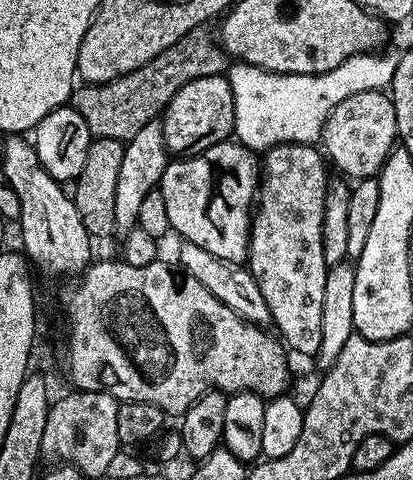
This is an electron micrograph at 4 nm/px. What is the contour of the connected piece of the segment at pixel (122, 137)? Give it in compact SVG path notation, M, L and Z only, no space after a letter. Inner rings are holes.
M206 26L194 28L188 34L184 34L184 38L172 42L172 46L168 46L168 50L156 54L156 58L152 58L152 62L148 62L112 82L107 84L83 83L81 86L75 87L72 106L78 111L80 118L84 118L84 122L88 122L91 137L116 138L123 142L131 140L138 131L144 130L144 126L148 126L148 122L161 117L162 113L166 111L168 102L172 102L172 98L176 98L176 90L180 90L180 86L188 86L188 82L196 82L196 78L223 75L228 68L228 57L221 43L216 39L215 33L213 36L208 29L209 27Z

